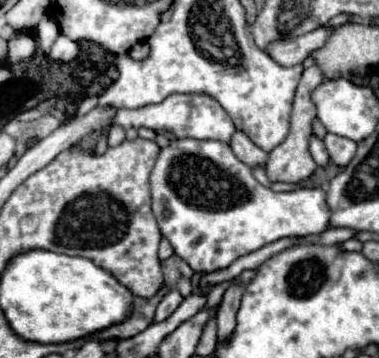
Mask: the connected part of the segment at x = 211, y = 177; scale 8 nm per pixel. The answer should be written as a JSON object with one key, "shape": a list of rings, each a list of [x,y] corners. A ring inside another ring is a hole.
{"shape":[[[186,138],[186,140],[172,140],[168,148],[162,148],[160,150],[160,156],[156,160],[156,166],[152,170],[152,176],[150,176],[150,184],[152,184],[152,210],[154,210],[154,216],[158,220],[158,228],[162,232],[162,236],[172,244],[176,256],[180,256],[182,260],[188,262],[188,266],[194,270],[194,272],[214,272],[214,270],[222,270],[222,268],[228,268],[236,258],[240,256],[246,256],[270,242],[276,242],[280,238],[300,238],[300,236],[312,236],[312,234],[322,234],[324,230],[330,228],[330,206],[326,202],[326,192],[322,188],[296,188],[296,190],[290,190],[290,192],[274,192],[270,188],[264,188],[262,184],[256,182],[256,178],[252,176],[252,170],[242,164],[234,152],[230,150],[228,144],[224,142],[216,142],[216,140],[192,140],[192,138]]]}

